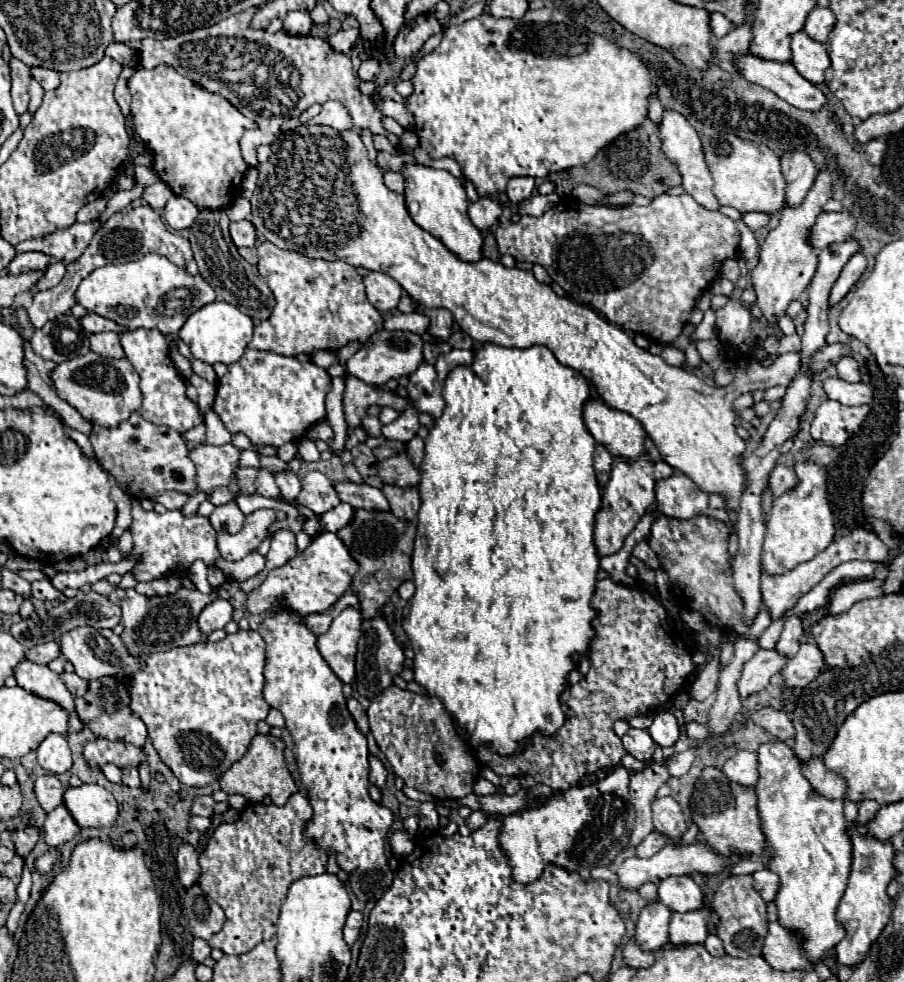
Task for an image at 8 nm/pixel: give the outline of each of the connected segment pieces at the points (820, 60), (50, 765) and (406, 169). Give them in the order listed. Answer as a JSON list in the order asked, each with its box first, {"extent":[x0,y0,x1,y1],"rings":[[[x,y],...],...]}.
[{"extent":[791,31,831,85],"rings":[[[799,31],[791,37],[791,51],[791,63],[801,73],[801,77],[813,81],[813,85],[825,81],[825,71],[831,65],[825,43],[819,43],[811,39],[805,31]]]},{"extent":[37,733,71,773],"rings":[[[51,733],[37,747],[37,761],[49,773],[63,773],[71,769],[71,751],[65,735]]]},{"extent":[401,163,483,261],"rings":[[[405,163],[401,169],[401,175],[405,177],[405,205],[411,219],[421,229],[429,231],[433,237],[443,241],[445,247],[451,249],[463,261],[479,261],[483,237],[467,217],[469,201],[461,181],[449,175],[447,171],[437,171],[417,163]]]}]

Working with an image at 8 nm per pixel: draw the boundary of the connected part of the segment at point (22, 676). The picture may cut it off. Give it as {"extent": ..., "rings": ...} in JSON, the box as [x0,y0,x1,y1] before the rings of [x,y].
{"extent":[13,659,83,731],"rings":[[[23,659],[17,663],[17,669],[13,669],[13,675],[17,679],[17,685],[43,697],[43,699],[51,699],[55,703],[59,703],[61,707],[65,707],[67,711],[71,711],[71,719],[69,719],[69,731],[79,731],[83,727],[81,719],[75,713],[75,705],[73,705],[73,695],[65,689],[65,683],[61,681],[61,677],[51,671],[47,665],[37,665],[35,661]]]}

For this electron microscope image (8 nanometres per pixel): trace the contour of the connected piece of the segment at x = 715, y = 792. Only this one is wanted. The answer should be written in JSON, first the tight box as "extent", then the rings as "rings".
{"extent":[691,767,765,855],"rings":[[[705,767],[701,777],[695,783],[691,797],[693,821],[703,831],[707,845],[723,855],[733,851],[741,855],[763,855],[765,851],[765,833],[761,829],[761,819],[757,813],[757,793],[753,787],[743,787],[729,781],[721,769]]]}

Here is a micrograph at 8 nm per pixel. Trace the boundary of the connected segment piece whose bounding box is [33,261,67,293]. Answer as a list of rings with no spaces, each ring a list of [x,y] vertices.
[[[57,261],[53,265],[47,267],[45,275],[39,279],[39,283],[33,287],[33,293],[35,291],[43,291],[43,289],[51,289],[53,285],[59,285],[61,283],[61,277],[65,277],[65,263],[63,261]]]

